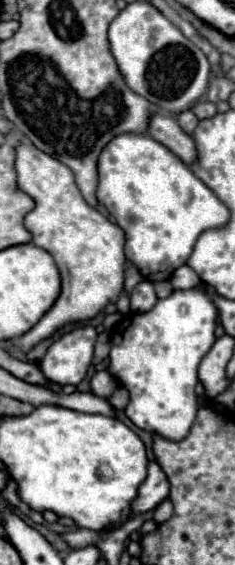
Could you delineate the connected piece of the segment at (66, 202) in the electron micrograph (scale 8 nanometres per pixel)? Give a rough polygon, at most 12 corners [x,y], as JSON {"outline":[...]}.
{"outline":[[24,143],[18,187],[32,243],[62,293],[16,347],[28,353],[124,291],[124,231],[74,173]]}

